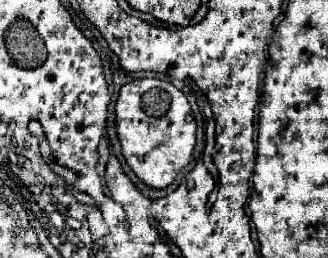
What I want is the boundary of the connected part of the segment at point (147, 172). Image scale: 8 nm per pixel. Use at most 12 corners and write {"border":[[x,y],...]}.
{"border":[[126,83],[116,131],[134,175],[166,189],[196,145],[180,89]]}

